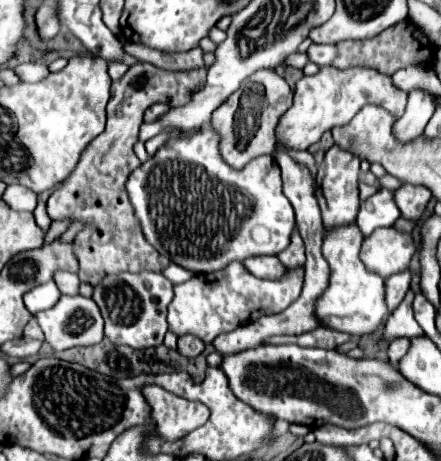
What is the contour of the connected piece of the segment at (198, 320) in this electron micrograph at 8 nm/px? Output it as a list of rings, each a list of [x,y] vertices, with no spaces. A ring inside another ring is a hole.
[[[240,262],[212,274],[196,274],[192,280],[174,286],[174,300],[168,306],[168,324],[176,336],[194,334],[202,342],[212,342],[216,336],[232,332],[258,320],[264,314],[284,312],[292,300],[300,296],[304,284],[304,266],[288,268],[278,280],[262,280],[252,276]]]

